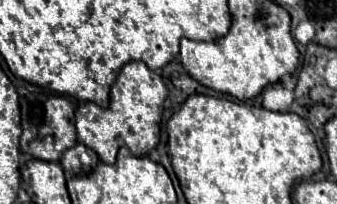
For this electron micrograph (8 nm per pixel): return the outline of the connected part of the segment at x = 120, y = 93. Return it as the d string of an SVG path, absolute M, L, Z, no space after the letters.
M131 61L123 65L117 81L111 87L109 107L101 109L93 103L79 105L75 111L75 127L77 137L95 153L99 159L113 165L119 147L129 147L131 153L137 157L145 157L157 143L161 130L163 104L167 99L167 87L161 75L153 73L145 63Z

